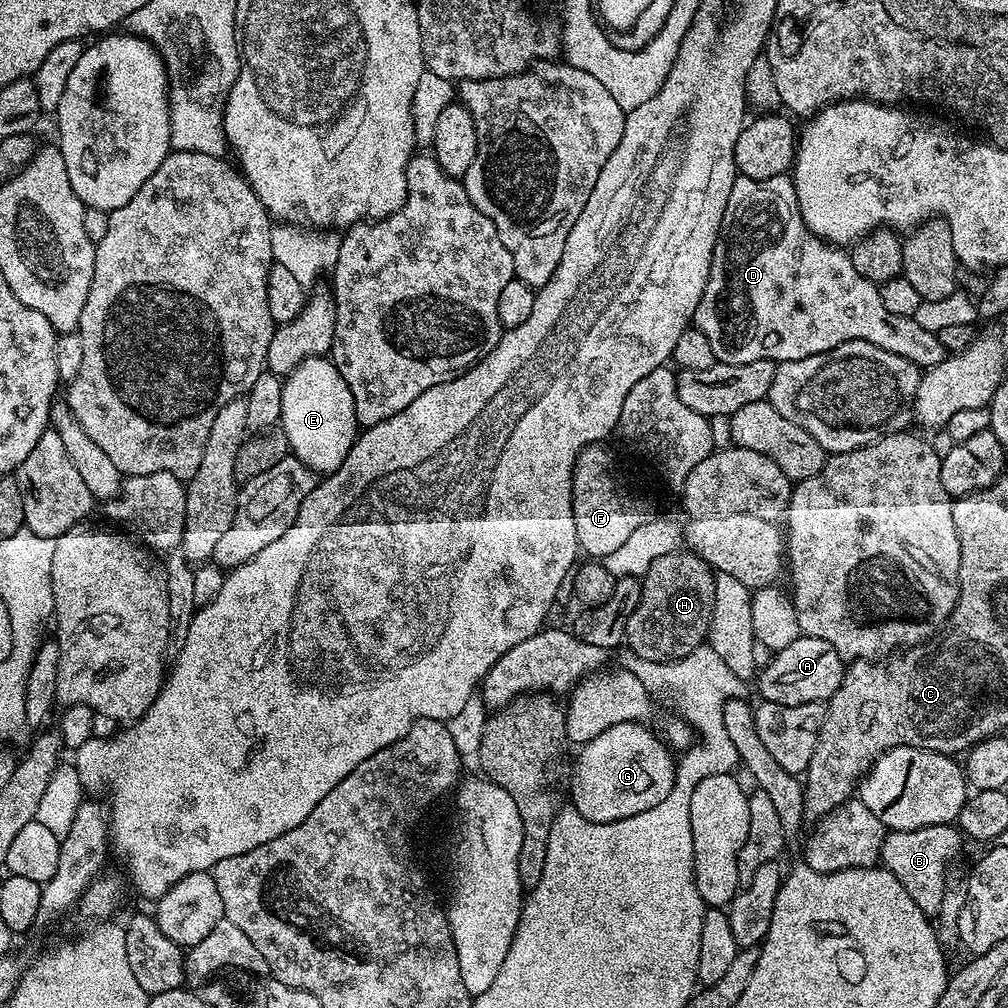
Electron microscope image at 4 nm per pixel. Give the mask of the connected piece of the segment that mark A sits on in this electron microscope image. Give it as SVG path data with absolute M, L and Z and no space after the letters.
M799 635L784 649L772 656L773 660L758 672L761 701L769 700L782 706L802 706L810 702L824 704L838 690L844 677L846 661L822 638Z

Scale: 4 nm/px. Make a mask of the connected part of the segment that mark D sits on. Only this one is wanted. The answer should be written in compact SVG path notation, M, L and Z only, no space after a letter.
M737 175L734 186L730 190L730 198L726 202L726 214L724 225L720 227L720 235L716 241L714 254L712 255L712 269L706 282L706 290L702 294L702 302L698 302L694 326L706 334L710 341L710 347L714 349L717 361L722 364L745 364L746 362L758 362L759 360L771 360L783 362L785 360L801 360L810 358L814 354L822 354L835 350L839 344L845 344L851 340L870 342L874 346L882 346L882 350L890 350L890 354L898 354L910 362L914 362L921 370L933 368L938 362L946 359L944 344L937 333L930 330L922 330L915 318L890 314L886 306L882 306L879 287L873 281L860 276L854 266L851 255L843 247L829 241L820 239L812 233L804 222L804 215L800 213L800 203L796 193L796 185L787 175L775 176L769 180L755 180L749 176Z

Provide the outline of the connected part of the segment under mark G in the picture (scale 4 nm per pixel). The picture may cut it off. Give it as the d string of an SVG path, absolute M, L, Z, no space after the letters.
M635 722L610 726L579 749L580 757L577 760L575 757L570 772L570 804L578 814L582 814L582 818L599 824L630 818L634 814L642 814L642 810L650 810L650 806L658 806L658 802L670 794L676 781L673 753L669 745L660 736L656 737L646 725Z

